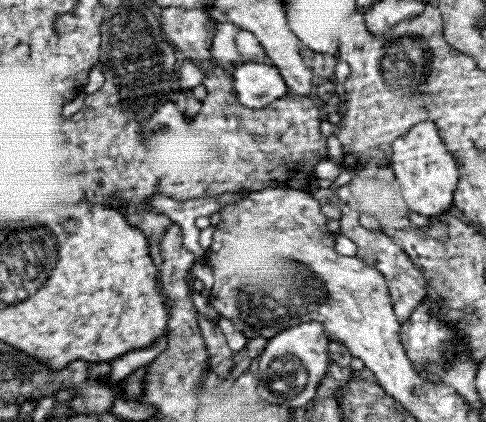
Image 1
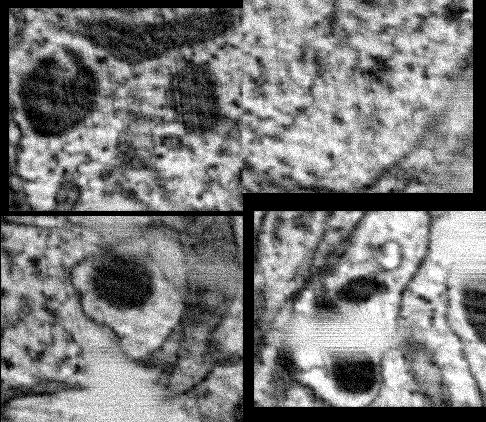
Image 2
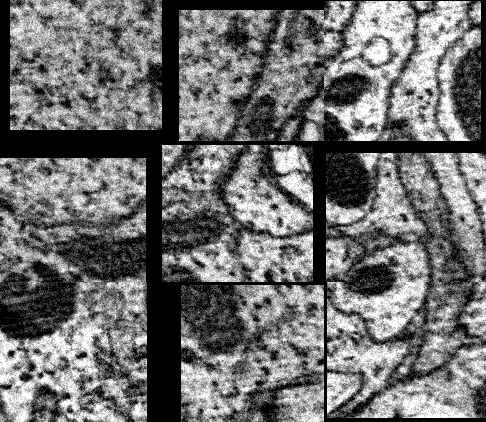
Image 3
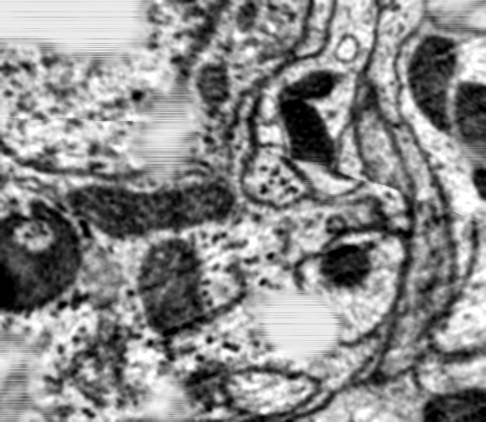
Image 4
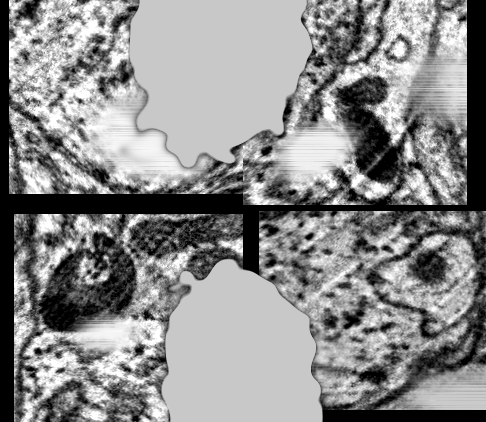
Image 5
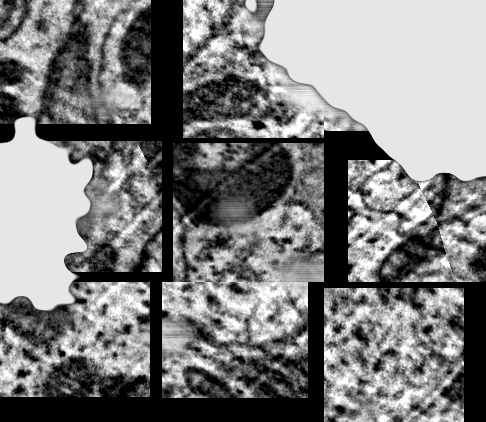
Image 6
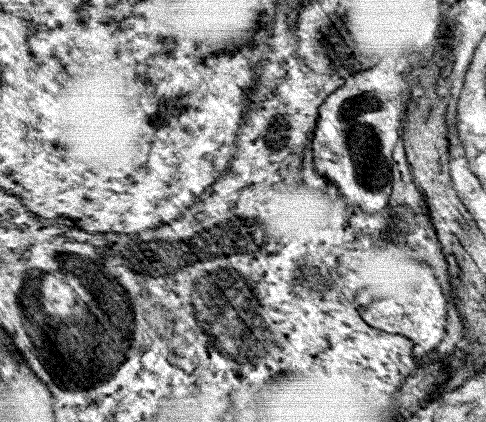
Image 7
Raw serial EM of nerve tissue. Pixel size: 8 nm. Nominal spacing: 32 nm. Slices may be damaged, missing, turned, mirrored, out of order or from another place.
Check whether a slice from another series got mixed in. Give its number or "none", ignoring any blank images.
1

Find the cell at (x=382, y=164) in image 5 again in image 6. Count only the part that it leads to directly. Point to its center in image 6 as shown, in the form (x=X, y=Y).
(x=2, y=92)

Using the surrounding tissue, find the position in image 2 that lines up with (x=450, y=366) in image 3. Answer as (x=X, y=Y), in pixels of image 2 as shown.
(x=207, y=384)

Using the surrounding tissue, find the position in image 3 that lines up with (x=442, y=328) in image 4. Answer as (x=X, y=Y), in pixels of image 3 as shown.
(x=476, y=312)

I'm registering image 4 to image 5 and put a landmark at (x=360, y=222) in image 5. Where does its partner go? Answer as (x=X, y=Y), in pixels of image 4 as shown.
(x=288, y=221)

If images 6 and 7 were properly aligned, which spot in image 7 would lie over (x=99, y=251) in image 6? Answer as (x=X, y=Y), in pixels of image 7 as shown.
(x=272, y=122)

